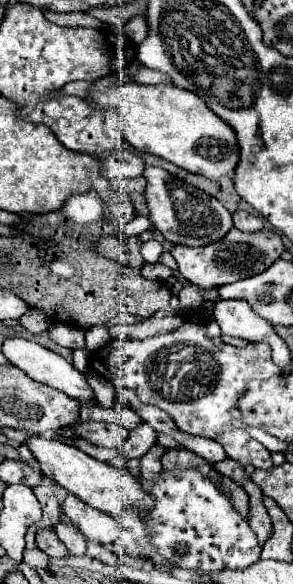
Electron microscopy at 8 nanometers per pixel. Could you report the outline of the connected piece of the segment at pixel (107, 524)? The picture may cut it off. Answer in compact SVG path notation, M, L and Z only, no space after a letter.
M67 493L61 509L71 519L71 523L85 535L87 541L95 541L103 545L117 541L119 537L117 521L105 515L103 511L93 509L91 505L85 505L83 501L79 501L79 497Z

